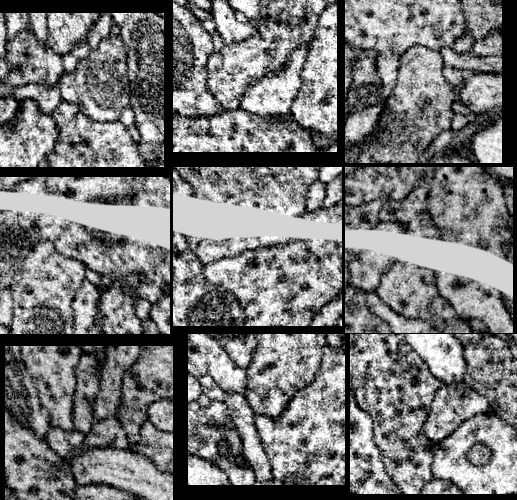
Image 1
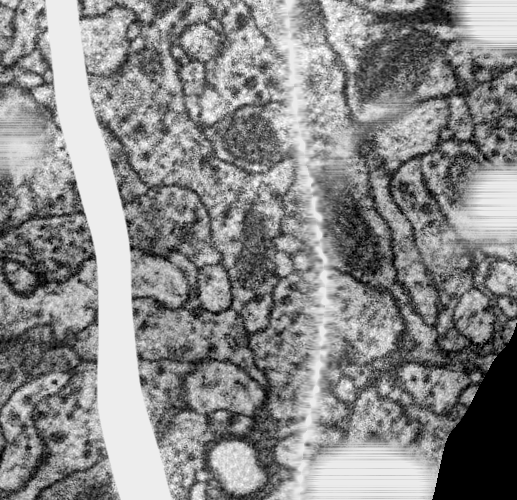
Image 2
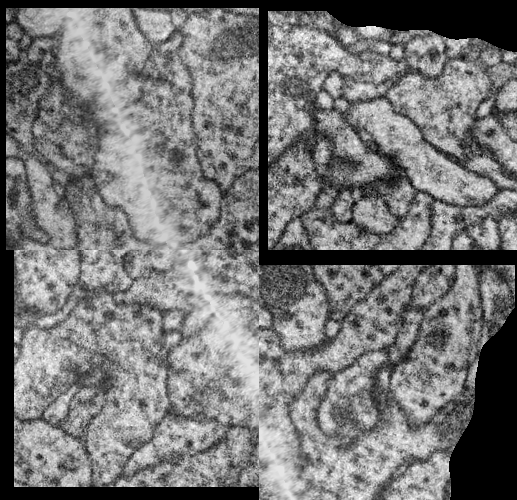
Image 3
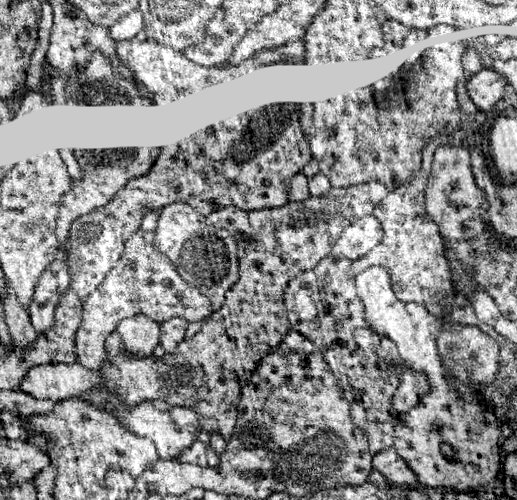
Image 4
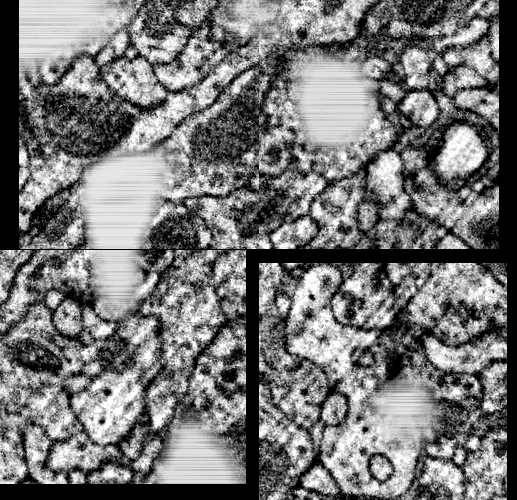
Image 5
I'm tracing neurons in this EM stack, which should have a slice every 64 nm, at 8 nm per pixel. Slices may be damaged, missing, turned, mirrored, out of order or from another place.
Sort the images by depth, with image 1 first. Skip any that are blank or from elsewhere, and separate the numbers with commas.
1, 3, 4, 2, 5

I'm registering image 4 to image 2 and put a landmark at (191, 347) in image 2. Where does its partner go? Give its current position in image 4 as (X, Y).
(424, 234)

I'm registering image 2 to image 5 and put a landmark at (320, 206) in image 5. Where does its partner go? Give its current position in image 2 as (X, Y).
(233, 321)

